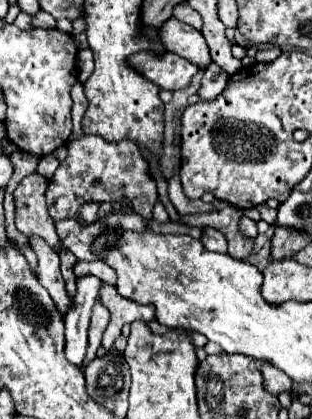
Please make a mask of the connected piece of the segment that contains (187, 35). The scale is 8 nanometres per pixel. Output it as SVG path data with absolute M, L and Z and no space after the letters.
M175 17L167 19L161 25L161 29L157 31L157 41L163 45L165 51L187 57L189 61L195 61L195 65L207 67L211 63L209 47L201 31L177 21Z

